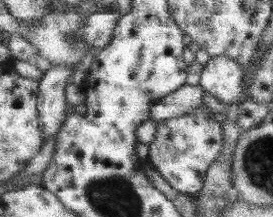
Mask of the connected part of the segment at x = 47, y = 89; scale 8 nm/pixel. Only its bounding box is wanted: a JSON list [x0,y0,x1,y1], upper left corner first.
[39,65,74,140]

